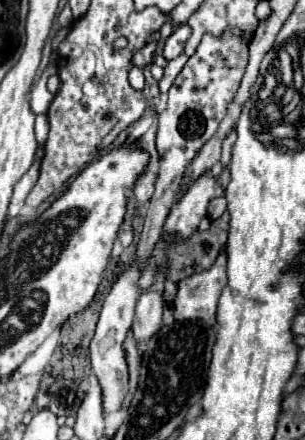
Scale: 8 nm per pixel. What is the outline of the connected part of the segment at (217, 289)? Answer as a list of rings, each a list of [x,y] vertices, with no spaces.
[[[221,250],[209,270],[177,282],[177,294],[173,300],[173,316],[177,322],[205,320],[213,326],[217,324],[217,300],[221,296],[221,290],[227,286],[225,266],[227,252]]]

